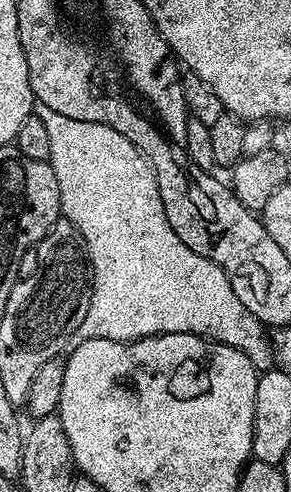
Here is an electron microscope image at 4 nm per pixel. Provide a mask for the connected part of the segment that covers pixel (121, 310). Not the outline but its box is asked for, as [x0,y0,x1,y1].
[35,104,274,373]

